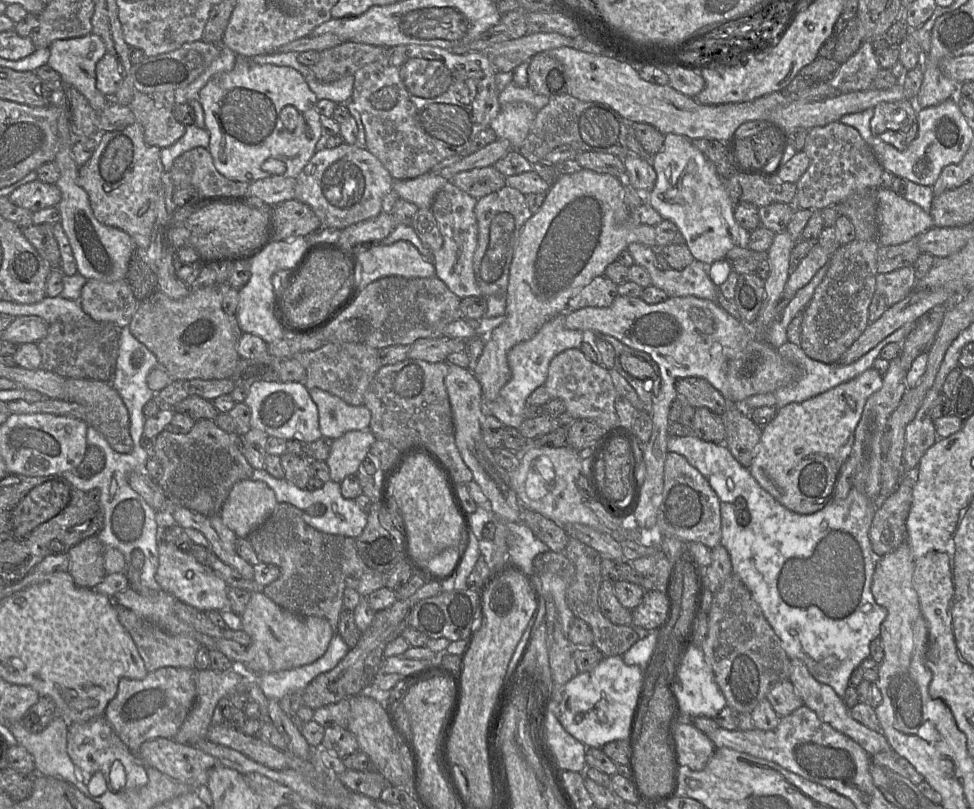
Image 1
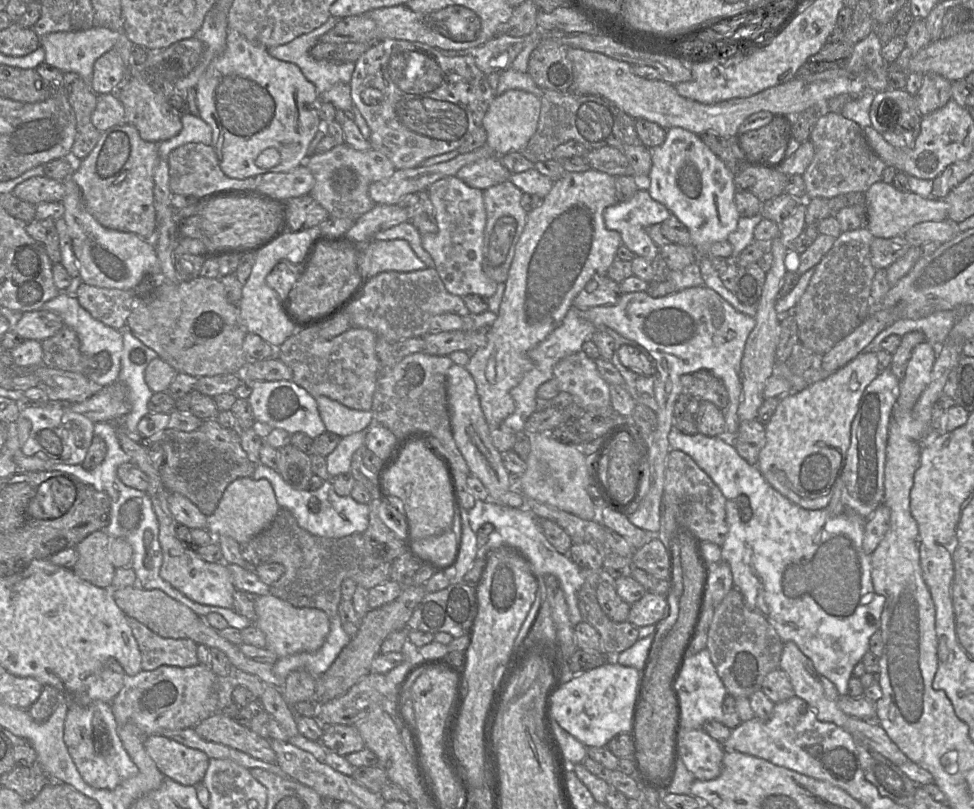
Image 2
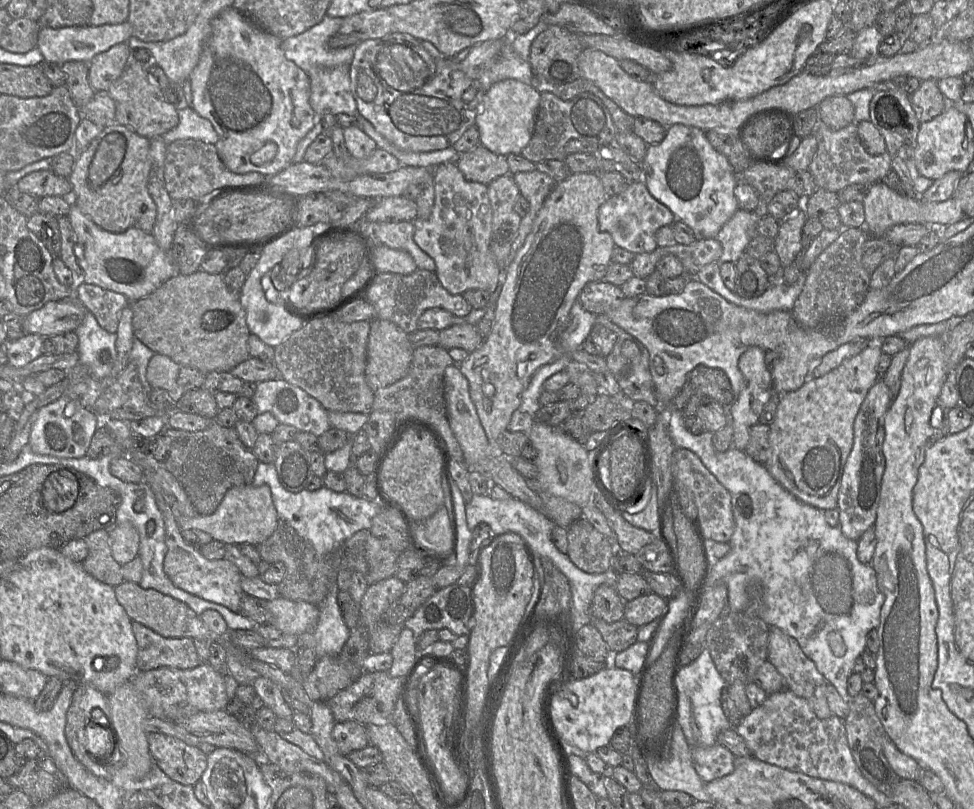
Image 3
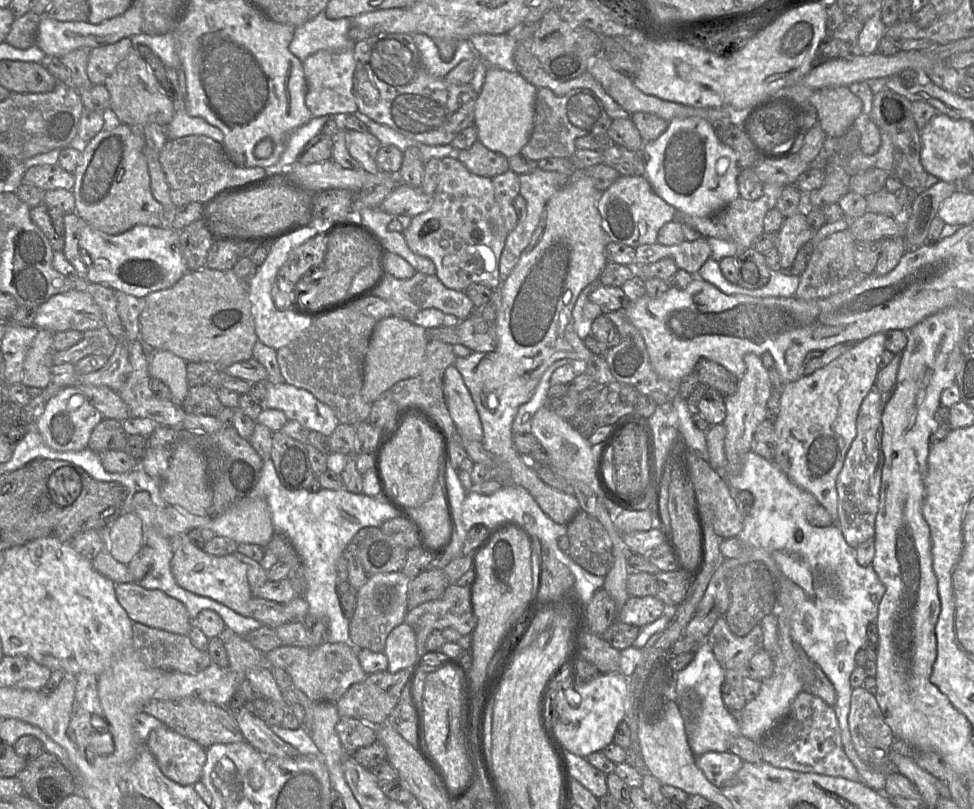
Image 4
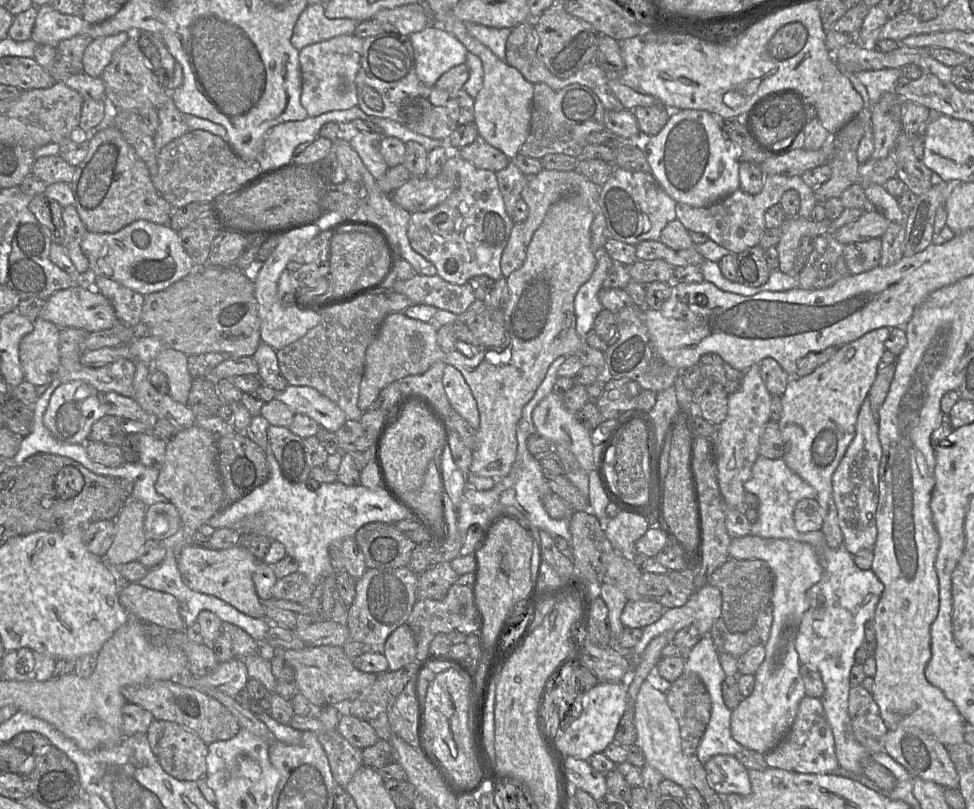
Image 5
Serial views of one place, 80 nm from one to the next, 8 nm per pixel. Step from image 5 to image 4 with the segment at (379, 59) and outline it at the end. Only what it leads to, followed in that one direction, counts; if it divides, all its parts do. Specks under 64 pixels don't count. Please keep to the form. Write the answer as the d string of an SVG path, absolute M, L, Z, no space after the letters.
M380 33L355 44L356 68L352 79L352 94L358 111L373 121L386 125L407 138L430 146L448 145L463 129L474 124L475 106L479 94L470 84L456 85L444 78L431 76L422 63L413 35Z

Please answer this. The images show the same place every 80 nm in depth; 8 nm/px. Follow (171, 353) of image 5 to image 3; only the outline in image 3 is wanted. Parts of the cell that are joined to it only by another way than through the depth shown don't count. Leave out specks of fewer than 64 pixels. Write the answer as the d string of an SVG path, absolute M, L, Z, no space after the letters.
M154 354L150 359L146 379L152 388L167 390L177 402L185 393L177 383L181 365L163 354Z

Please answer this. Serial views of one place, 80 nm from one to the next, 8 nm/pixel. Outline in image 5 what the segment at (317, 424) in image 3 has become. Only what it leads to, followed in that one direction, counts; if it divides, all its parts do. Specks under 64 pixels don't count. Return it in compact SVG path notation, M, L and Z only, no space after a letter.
M288 384L282 391L276 391L275 398L286 404L294 414L307 415L321 428L333 433L347 420L336 403L311 387Z

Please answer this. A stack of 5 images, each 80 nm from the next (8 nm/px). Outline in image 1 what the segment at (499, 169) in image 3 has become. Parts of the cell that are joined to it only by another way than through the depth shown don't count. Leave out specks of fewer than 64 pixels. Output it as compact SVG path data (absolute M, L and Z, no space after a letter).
M488 166L460 172L451 182L478 200L506 186L506 178L494 166Z

